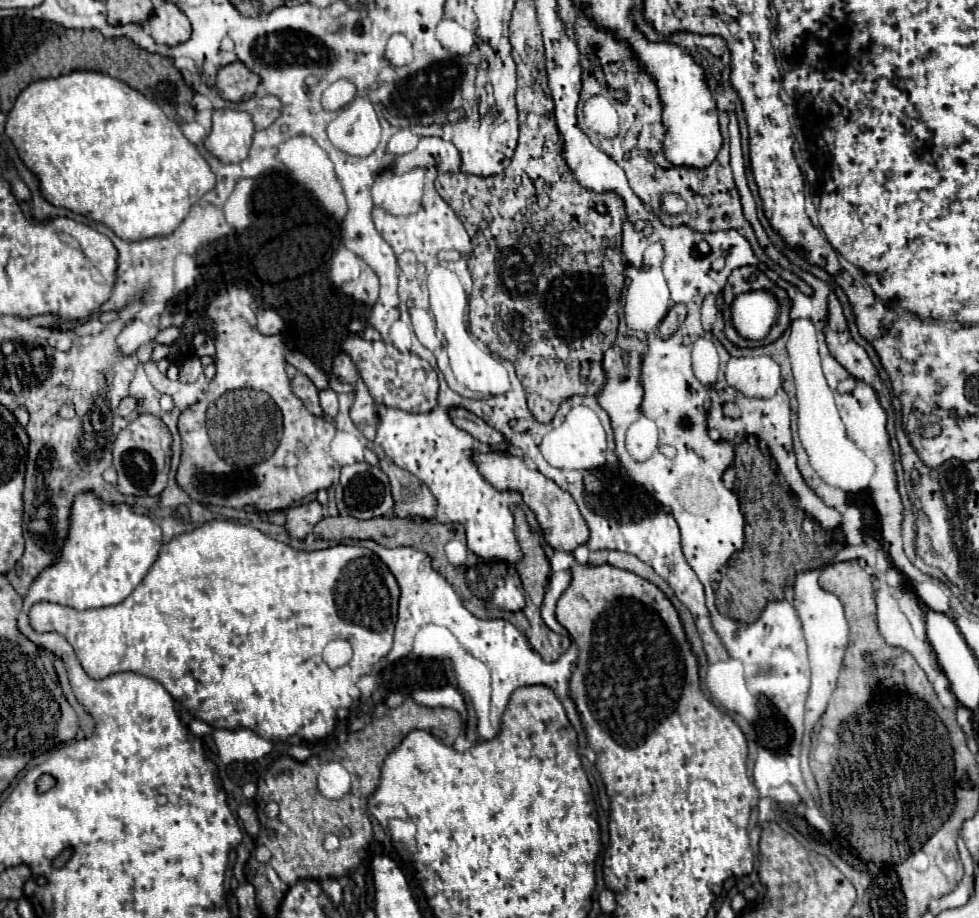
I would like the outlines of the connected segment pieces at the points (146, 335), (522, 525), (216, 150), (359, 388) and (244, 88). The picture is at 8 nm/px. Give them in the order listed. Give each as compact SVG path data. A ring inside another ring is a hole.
M153 318L151 322L133 320L129 326L123 328L123 332L117 338L119 350L123 350L123 354L133 354L139 346L153 340L157 332L159 332L159 318Z
M513 506L513 516L515 516L517 540L523 550L523 560L518 562L515 567L523 582L526 599L523 612L529 621L531 632L531 626L535 630L543 626L544 621L541 617L540 607L545 594L545 586L549 582L549 562L519 506Z
M213 110L213 130L205 138L205 148L221 162L241 162L247 158L255 126L249 112Z
M359 380L355 386L355 402L351 406L351 420L365 434L365 438L369 440L375 438L375 430L379 424L379 420L375 418L375 400L371 398L363 380Z
M233 62L223 66L217 72L217 80L215 80L215 88L219 90L219 94L225 100L233 100L233 102L249 100L251 96L255 96L259 84L261 78L255 72L251 72L243 62Z

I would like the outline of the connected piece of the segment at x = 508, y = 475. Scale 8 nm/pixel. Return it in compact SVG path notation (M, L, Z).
M487 452L479 454L475 458L479 462L479 470L487 482L491 482L499 490L517 490L523 494L525 504L535 512L537 522L545 534L545 540L551 548L561 550L561 552L573 552L577 546L587 544L589 540L589 526L585 518L581 516L575 500L571 498L569 492L559 488L553 480L547 480L541 472L529 470L519 456L513 456L509 452Z

